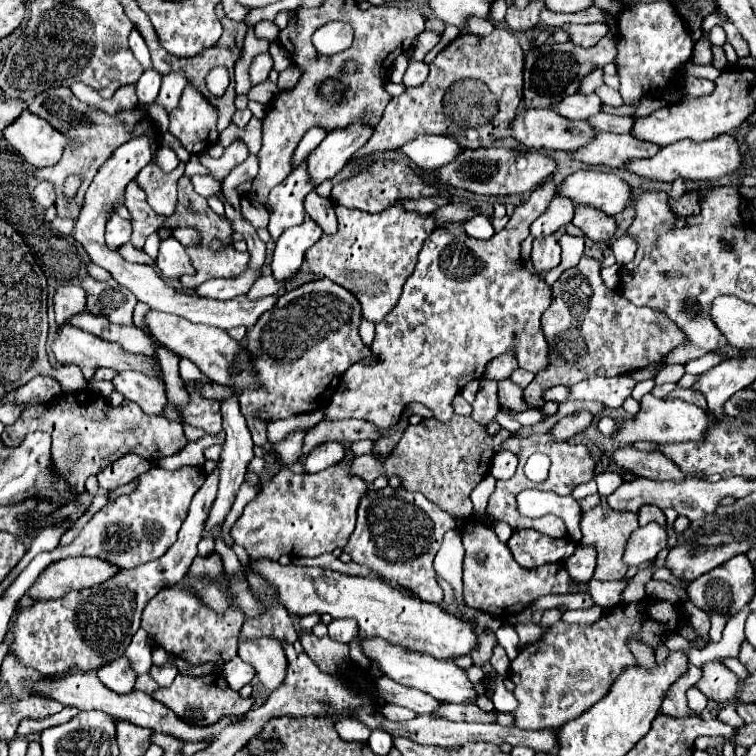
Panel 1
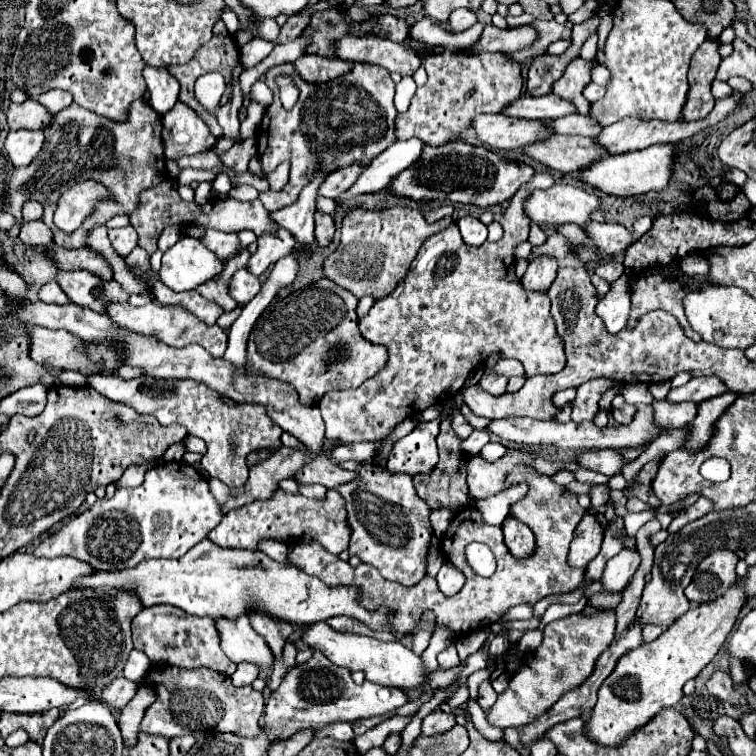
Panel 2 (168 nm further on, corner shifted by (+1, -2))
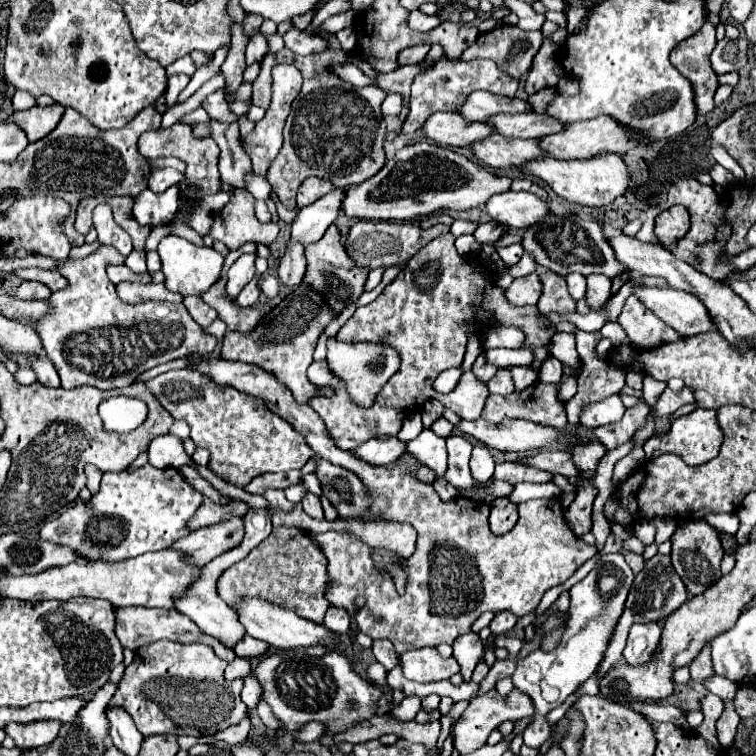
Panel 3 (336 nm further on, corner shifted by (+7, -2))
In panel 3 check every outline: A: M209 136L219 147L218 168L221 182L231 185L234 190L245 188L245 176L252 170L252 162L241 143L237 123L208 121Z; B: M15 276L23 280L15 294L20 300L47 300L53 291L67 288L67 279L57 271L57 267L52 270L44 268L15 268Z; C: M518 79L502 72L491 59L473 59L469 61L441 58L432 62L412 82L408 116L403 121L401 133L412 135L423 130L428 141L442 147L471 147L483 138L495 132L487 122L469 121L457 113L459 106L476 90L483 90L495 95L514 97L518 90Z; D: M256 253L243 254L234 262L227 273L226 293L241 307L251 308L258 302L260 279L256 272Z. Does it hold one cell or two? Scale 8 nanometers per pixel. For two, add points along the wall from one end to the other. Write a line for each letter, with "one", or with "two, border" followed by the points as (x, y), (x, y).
A: one
B: two, border (23, 280), (39, 281), (52, 292)
C: two, border (456, 111), (434, 112), (422, 124), (423, 129)
D: two, border (256, 277), (241, 289), (235, 299)

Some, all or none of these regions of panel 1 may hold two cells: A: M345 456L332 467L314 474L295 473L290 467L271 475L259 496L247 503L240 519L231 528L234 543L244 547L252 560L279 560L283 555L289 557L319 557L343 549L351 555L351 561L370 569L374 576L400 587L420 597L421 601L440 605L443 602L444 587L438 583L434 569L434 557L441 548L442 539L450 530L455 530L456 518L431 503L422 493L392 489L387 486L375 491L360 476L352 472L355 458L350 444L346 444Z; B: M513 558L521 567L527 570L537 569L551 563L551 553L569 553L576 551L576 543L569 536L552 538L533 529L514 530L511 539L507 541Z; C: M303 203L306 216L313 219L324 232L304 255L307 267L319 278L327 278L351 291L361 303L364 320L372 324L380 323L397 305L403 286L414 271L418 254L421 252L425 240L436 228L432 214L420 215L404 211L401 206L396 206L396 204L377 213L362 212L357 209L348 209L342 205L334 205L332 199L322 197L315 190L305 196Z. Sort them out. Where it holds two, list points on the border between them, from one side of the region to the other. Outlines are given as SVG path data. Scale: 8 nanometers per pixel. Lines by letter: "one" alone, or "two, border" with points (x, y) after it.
A: two, border (371, 487), (357, 505), (355, 525), (342, 548)
B: one
C: two, border (334, 205), (333, 211), (336, 217), (337, 228), (332, 233), (324, 233)

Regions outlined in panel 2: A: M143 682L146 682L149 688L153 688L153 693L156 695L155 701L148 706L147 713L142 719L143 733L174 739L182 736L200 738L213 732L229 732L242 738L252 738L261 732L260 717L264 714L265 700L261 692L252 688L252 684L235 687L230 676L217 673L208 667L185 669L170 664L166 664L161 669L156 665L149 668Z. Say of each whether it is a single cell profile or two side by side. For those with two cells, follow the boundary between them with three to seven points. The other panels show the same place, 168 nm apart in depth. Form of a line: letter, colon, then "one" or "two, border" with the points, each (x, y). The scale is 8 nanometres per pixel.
A: one

